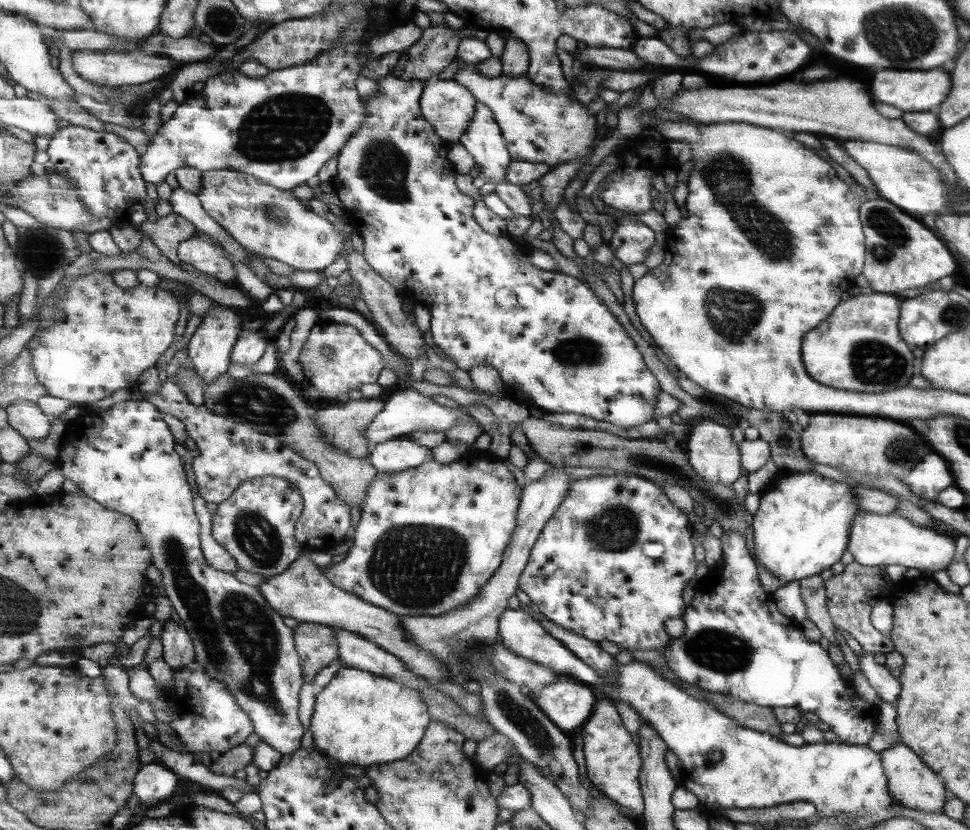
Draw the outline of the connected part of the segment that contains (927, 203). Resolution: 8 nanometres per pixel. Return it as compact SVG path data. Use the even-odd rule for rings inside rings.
M855 140L840 143L849 158L853 158L853 161L865 170L880 197L889 201L890 204L895 204L903 212L911 212L911 214L933 214L935 212L934 216L944 213L945 207L951 203L952 188L943 184L941 174L919 154L907 152L899 146L889 146L889 144Z

